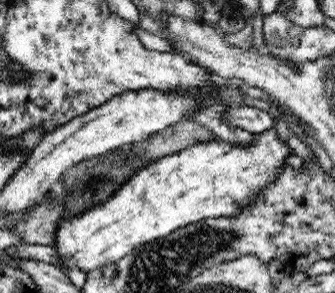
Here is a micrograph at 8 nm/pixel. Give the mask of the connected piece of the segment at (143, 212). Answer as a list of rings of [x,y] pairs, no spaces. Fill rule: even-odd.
[[[266,130],[258,142],[230,144],[229,141],[208,140],[199,141],[184,150],[169,154],[154,164],[146,165],[137,174],[134,174],[108,202],[100,204],[76,216],[72,221],[58,223],[57,246],[54,246],[64,268],[74,270],[78,268],[88,275],[92,269],[98,269],[104,264],[114,264],[124,256],[128,256],[136,247],[168,236],[178,228],[199,220],[218,218],[219,216],[232,216],[240,214],[244,208],[256,202],[266,188],[270,188],[284,172],[288,165],[286,156],[290,156],[290,148],[278,138],[277,130]]]

